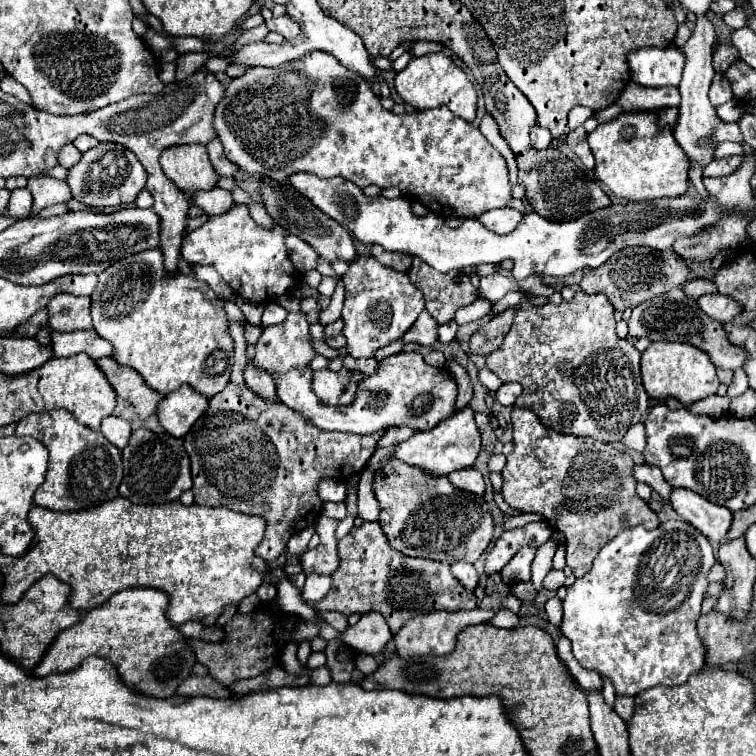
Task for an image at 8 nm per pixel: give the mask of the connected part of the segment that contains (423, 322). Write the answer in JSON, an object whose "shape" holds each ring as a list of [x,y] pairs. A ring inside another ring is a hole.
{"shape":[[[424,310],[418,318],[418,322],[412,324],[412,330],[400,338],[400,342],[418,342],[422,346],[432,346],[438,340],[438,322]]]}

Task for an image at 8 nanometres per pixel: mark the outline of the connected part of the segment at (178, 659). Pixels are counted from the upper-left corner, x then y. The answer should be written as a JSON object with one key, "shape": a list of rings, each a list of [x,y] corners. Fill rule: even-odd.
{"shape":[[[128,588],[114,594],[110,602],[86,612],[84,620],[64,630],[48,654],[34,668],[36,676],[48,676],[56,672],[68,672],[80,666],[88,656],[104,656],[114,662],[122,680],[138,692],[170,698],[180,682],[188,680],[194,672],[196,656],[188,646],[188,638],[168,622],[168,596],[156,588]]]}

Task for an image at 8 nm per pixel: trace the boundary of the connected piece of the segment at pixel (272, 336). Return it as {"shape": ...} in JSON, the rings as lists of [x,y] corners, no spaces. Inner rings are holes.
{"shape":[[[290,312],[288,318],[282,324],[262,328],[262,336],[256,342],[256,352],[252,356],[252,364],[254,364],[256,370],[264,370],[272,378],[276,378],[280,374],[286,374],[288,370],[308,366],[314,356],[316,356],[316,350],[314,350],[314,344],[312,344],[312,336],[308,332],[306,314]]]}

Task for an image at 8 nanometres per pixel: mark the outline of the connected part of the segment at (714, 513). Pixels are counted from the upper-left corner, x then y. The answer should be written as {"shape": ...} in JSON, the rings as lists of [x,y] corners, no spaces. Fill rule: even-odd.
{"shape":[[[674,488],[672,506],[682,520],[700,530],[710,542],[724,542],[732,524],[732,512],[724,506],[716,506],[696,492]]]}

